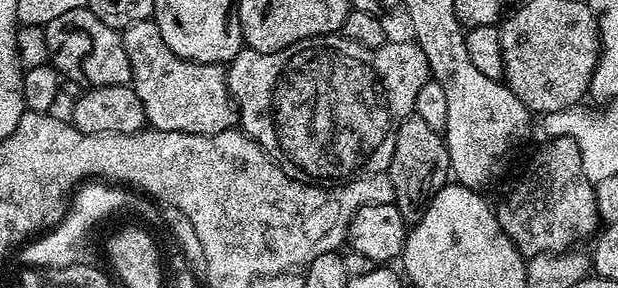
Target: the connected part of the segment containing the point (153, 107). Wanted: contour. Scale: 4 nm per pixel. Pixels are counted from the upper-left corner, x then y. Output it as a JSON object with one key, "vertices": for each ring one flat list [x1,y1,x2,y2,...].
{"vertices":[[154,18,137,21,122,32,125,53,129,53,131,66,130,86,135,88,137,97,145,109,148,124,157,131,176,131,190,135,212,135,232,130,237,123,237,108,227,87,227,72,218,63,194,63,173,54,161,37]]}

